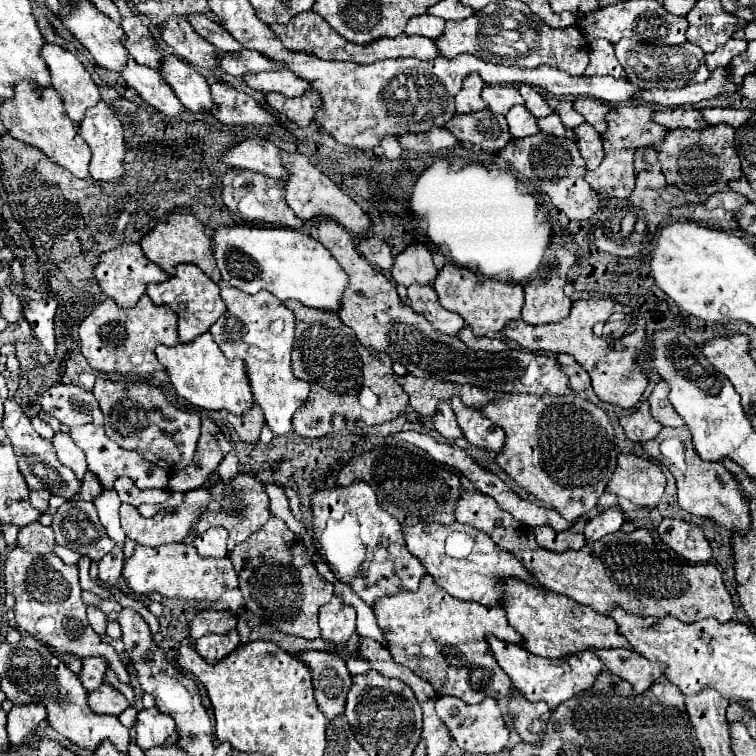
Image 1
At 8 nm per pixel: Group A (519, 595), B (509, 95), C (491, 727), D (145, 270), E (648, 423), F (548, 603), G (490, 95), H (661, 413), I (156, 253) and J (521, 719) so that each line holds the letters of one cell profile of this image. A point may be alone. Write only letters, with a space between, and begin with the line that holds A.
A F
B G
C
D
E
H
I
J

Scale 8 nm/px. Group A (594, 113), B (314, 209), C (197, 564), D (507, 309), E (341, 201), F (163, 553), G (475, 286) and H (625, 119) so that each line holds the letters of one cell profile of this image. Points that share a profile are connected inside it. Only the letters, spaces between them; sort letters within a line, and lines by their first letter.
A
B E
C F
D G
H

